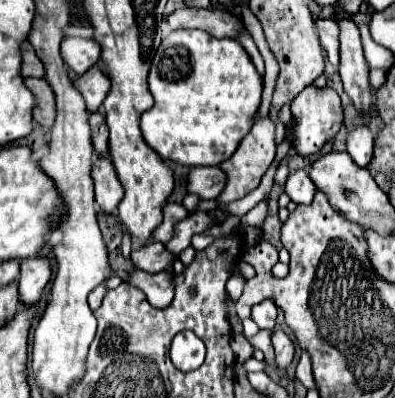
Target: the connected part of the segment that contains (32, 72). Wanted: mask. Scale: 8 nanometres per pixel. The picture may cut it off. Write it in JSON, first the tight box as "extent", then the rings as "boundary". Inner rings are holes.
{"extent":[21,41,43,77],"boundary":[[[29,41],[21,43],[21,75],[23,77],[43,77],[43,65],[35,55]]]}

